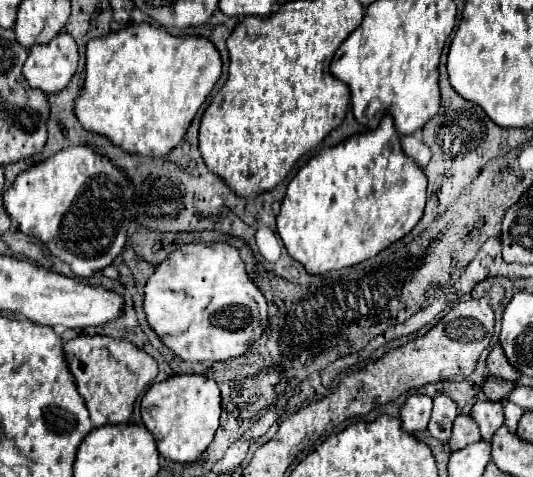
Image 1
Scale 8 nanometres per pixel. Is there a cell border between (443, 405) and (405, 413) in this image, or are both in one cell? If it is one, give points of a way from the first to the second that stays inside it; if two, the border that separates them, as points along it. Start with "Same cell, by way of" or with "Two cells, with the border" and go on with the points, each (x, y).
Two cells, with the border (427, 428), (433, 408), (433, 398)

